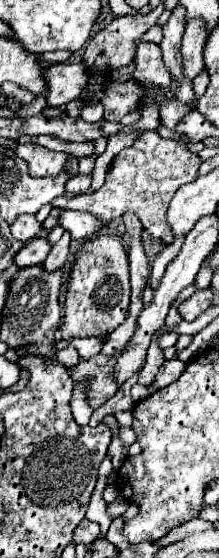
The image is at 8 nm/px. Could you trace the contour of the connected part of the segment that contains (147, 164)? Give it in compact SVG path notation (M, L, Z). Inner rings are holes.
M142 133L132 147L120 151L110 161L106 181L98 191L66 199L64 207L92 213L102 223L102 227L120 219L126 211L132 211L138 215L140 223L152 237L158 237L164 243L172 243L172 233L168 233L166 223L168 201L174 197L180 185L190 183L198 177L200 163L200 157L192 153L184 141L164 139L158 133Z

